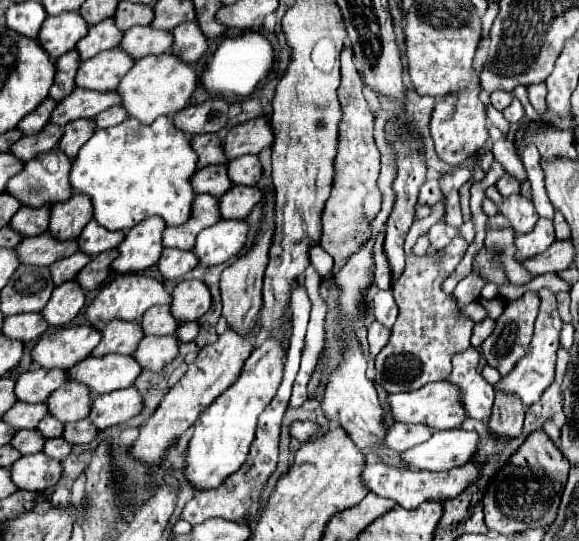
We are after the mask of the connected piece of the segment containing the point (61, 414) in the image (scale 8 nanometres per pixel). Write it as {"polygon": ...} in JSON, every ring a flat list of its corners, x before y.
{"polygon":[[64,383,52,395,46,399,48,413,58,419,60,423,72,423,80,421,88,415,92,399,88,393,88,387,82,383]]}

